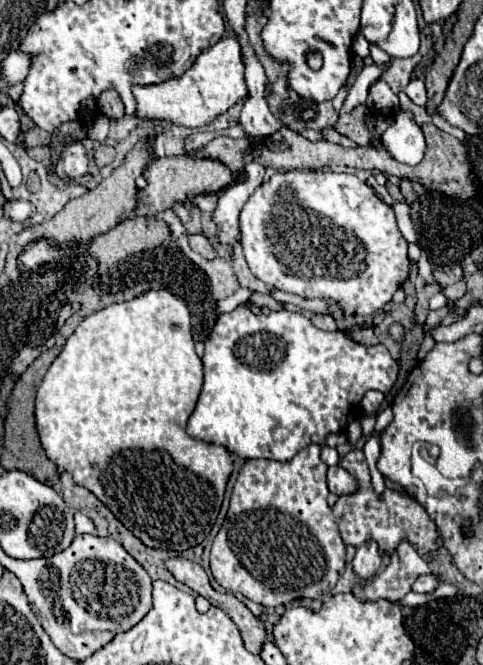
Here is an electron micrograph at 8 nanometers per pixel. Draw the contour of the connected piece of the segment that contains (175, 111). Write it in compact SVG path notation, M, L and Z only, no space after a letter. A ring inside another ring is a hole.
M237 35L231 37L223 37L217 45L213 45L211 49L203 51L195 65L179 79L169 79L167 83L161 85L147 85L147 87L133 87L135 99L137 99L137 117L139 119L169 119L177 125L183 127L191 127L191 129L199 129L205 127L209 123L213 123L219 115L223 115L225 111L229 111L237 101L245 99L249 89L245 85L245 65L241 63L241 43L237 43Z

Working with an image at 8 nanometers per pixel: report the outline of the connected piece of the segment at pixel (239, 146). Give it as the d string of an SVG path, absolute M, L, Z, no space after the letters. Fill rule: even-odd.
M217 137L209 145L205 145L201 151L191 151L189 155L197 157L211 157L225 163L233 173L239 173L243 169L243 153L249 147L249 139L229 139L229 137Z

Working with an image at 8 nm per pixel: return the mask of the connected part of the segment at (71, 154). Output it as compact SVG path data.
M77 141L77 143L71 143L65 147L63 151L63 163L65 163L65 173L69 177L79 177L83 173L87 173L87 155L85 155L85 149L83 145Z

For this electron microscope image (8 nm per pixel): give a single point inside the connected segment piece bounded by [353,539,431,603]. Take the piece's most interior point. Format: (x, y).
(395, 581)

